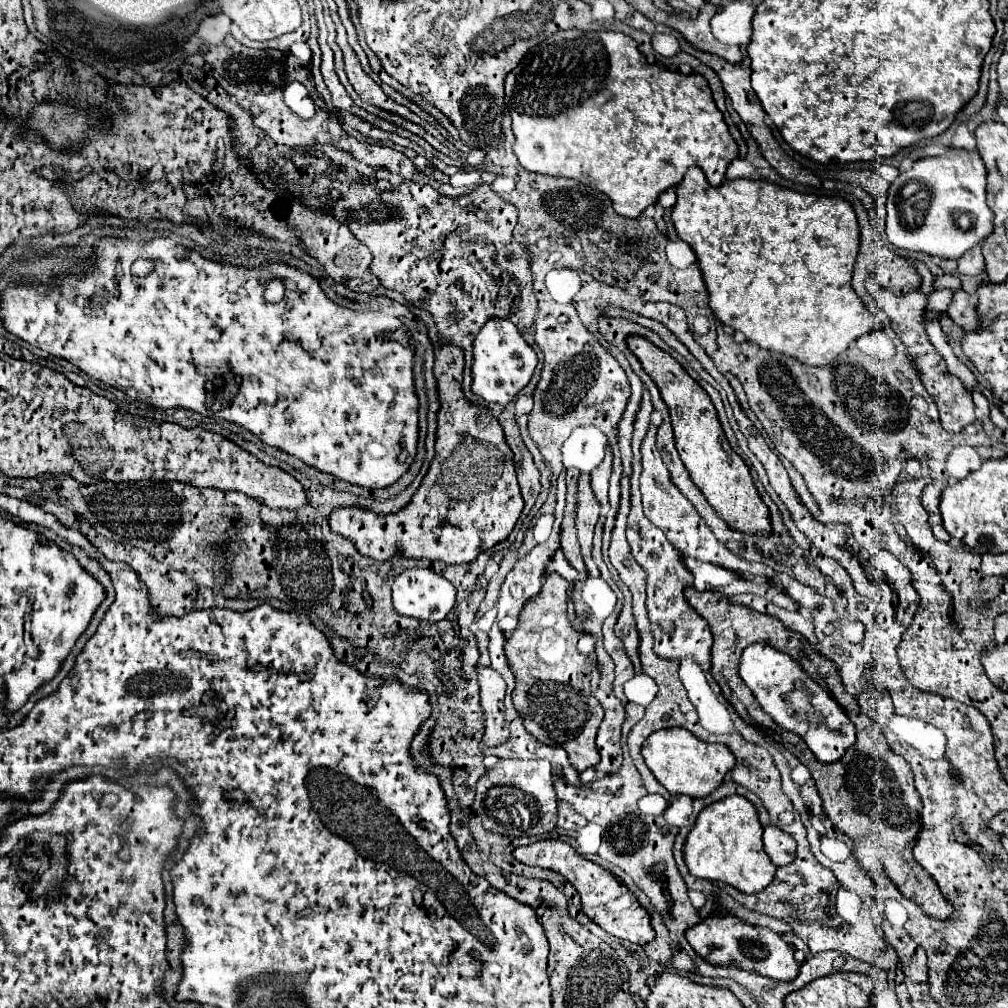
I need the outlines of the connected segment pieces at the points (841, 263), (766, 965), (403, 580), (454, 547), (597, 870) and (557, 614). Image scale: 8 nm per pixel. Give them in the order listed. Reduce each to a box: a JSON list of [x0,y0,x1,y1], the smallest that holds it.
[[672,166,880,366],[686,912,800,982],[392,568,456,622],[330,314,524,564],[514,840,654,946],[506,574,604,772]]

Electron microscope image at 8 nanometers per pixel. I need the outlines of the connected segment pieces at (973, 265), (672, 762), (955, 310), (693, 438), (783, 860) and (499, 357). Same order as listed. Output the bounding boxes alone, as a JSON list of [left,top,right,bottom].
[[958,248,984,276],[642,728,734,798],[946,290,980,332],[628,336,772,536],[764,826,796,866],[474,318,538,404]]

